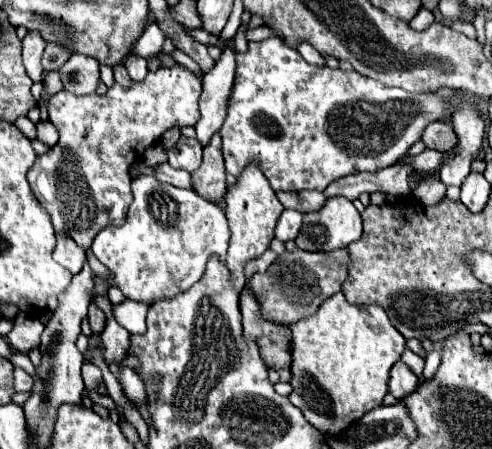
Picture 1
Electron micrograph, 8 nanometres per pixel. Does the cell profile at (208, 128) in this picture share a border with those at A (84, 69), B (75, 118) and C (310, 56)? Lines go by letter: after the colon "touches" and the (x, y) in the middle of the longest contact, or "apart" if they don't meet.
A: apart
B: touches (198, 101)
C: apart

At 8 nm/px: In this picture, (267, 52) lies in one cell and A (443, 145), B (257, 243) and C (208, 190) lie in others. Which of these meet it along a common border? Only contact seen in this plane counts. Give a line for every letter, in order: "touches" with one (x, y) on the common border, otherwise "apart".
A: touches (430, 123)
B: touches (261, 173)
C: touches (221, 152)

